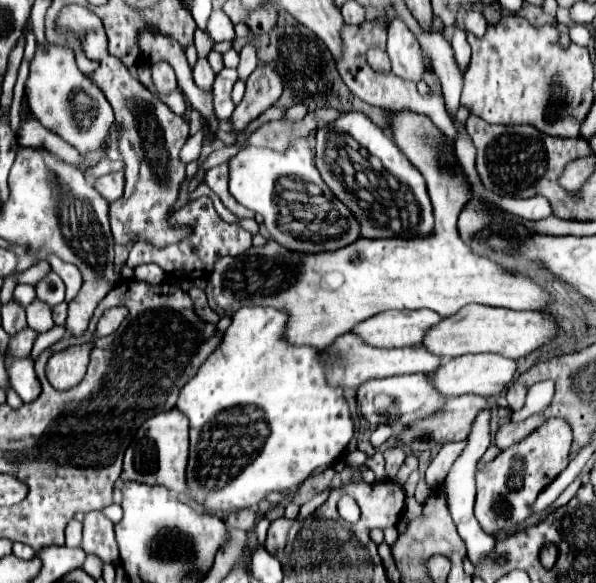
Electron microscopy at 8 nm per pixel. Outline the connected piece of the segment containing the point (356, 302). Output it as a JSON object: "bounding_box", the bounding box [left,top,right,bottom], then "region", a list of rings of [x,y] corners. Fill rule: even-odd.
{"bounding_box":[205,110,549,350],"region":[[[385,110],[387,112],[387,118],[391,118],[391,138],[393,142],[397,144],[397,148],[409,158],[411,162],[423,175],[423,178],[427,180],[427,190],[429,190],[429,196],[431,196],[431,202],[433,202],[433,212],[435,212],[435,230],[431,236],[427,238],[379,238],[379,240],[369,240],[369,238],[357,238],[355,242],[339,248],[339,250],[333,250],[333,252],[317,252],[317,254],[295,254],[283,246],[279,246],[277,242],[269,240],[265,246],[259,246],[259,248],[251,248],[251,250],[245,250],[243,254],[239,256],[227,256],[227,258],[219,258],[219,262],[215,262],[215,270],[211,270],[209,278],[207,278],[207,286],[205,286],[205,294],[207,294],[207,300],[209,300],[209,306],[219,314],[219,316],[233,316],[235,310],[239,310],[239,306],[275,306],[277,310],[283,310],[289,320],[287,320],[287,330],[283,332],[283,338],[287,338],[287,342],[295,344],[295,346],[303,346],[303,344],[309,344],[309,346],[315,346],[317,350],[319,348],[327,348],[337,336],[349,332],[355,324],[383,312],[383,310],[403,310],[403,308],[409,308],[409,310],[417,310],[417,308],[429,308],[433,312],[437,312],[439,316],[451,316],[451,314],[457,314],[465,304],[485,304],[485,306],[501,306],[501,308],[511,308],[511,310],[539,310],[539,308],[545,308],[549,304],[549,296],[533,282],[529,280],[527,276],[521,276],[521,274],[511,274],[507,270],[503,270],[501,266],[493,264],[491,260],[487,258],[481,258],[481,256],[475,256],[469,246],[461,240],[459,232],[457,232],[457,216],[459,212],[463,210],[463,206],[469,202],[471,194],[467,194],[467,179],[463,175],[453,174],[449,165],[455,160],[455,144],[454,140],[448,139],[443,132],[437,130],[437,126],[425,116],[425,114],[419,114],[419,112],[413,112],[413,110]]]}

